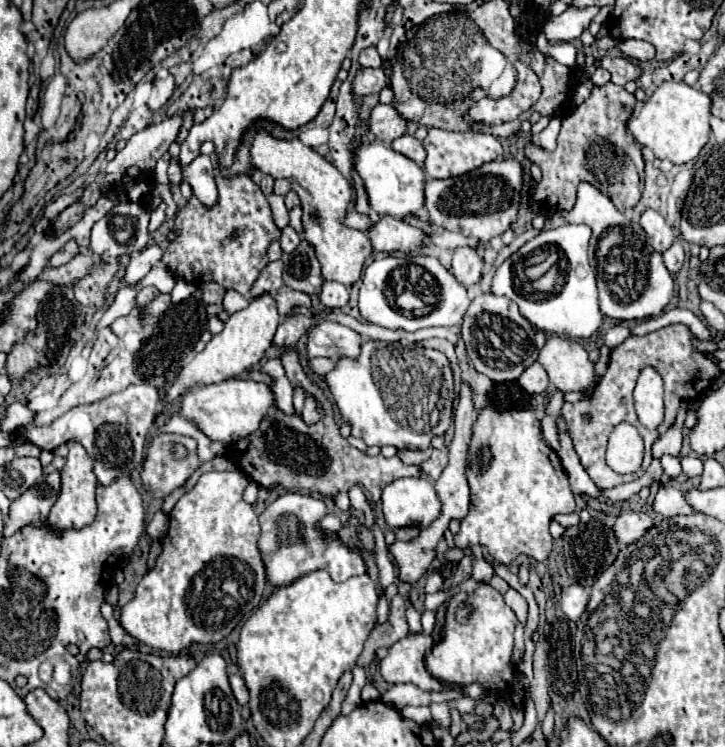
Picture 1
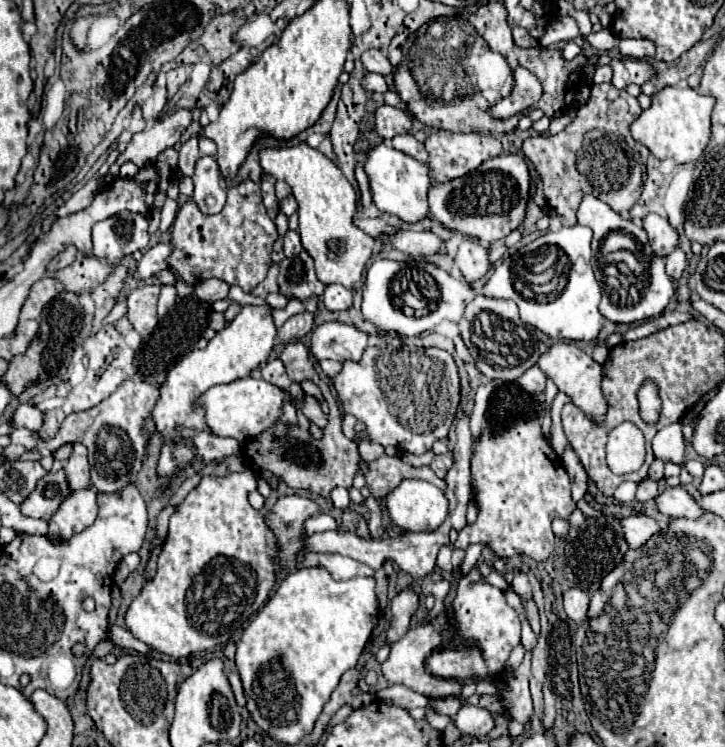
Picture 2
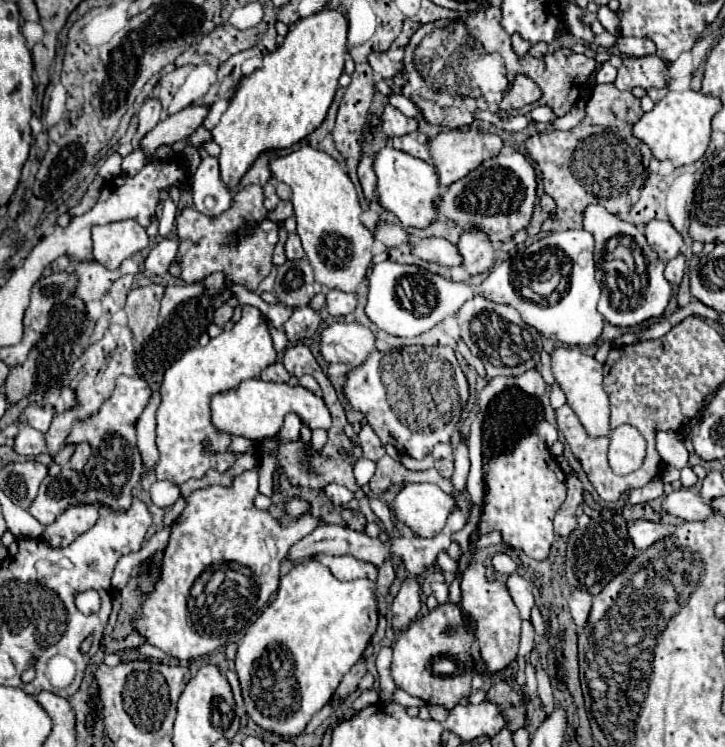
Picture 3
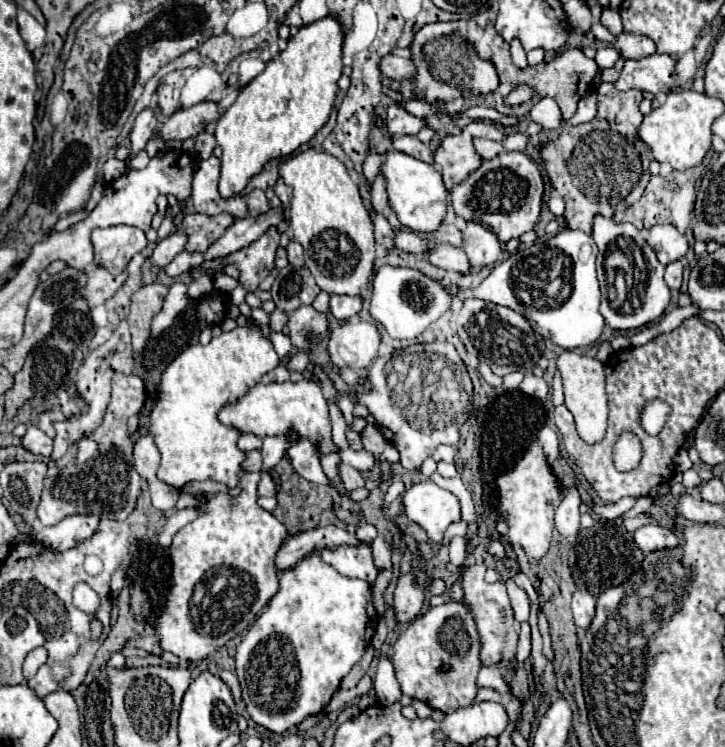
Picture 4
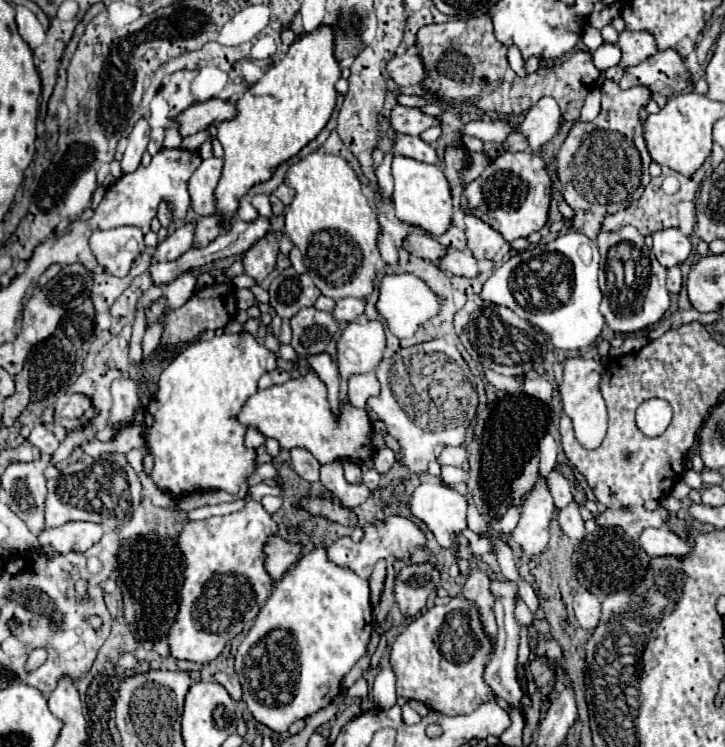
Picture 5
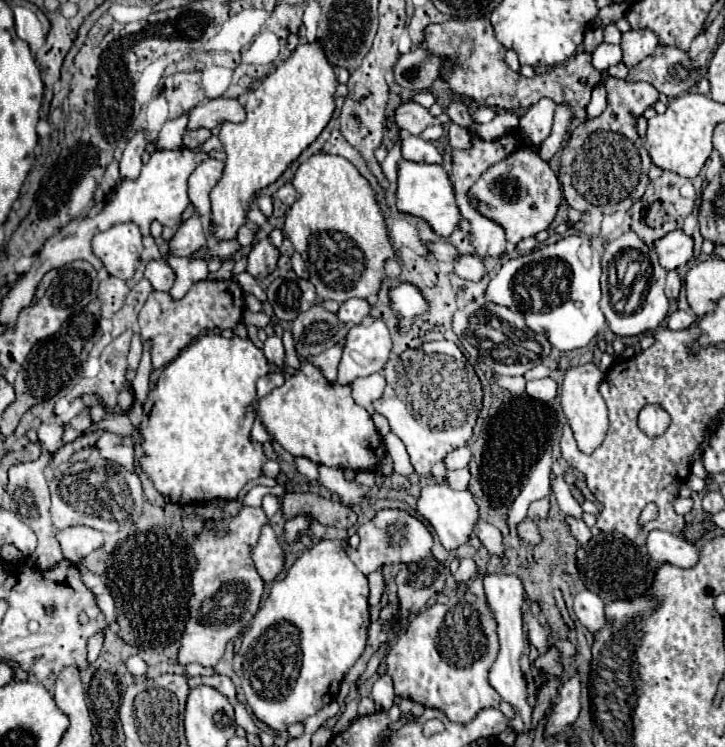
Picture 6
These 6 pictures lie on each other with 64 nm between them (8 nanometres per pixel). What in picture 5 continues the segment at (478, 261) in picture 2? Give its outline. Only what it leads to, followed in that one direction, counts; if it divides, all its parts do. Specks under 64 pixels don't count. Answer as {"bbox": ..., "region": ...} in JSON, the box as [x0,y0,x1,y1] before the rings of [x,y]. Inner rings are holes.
{"bbox":[466,214,504,260],"region":[[[466,214],[466,238],[468,238],[468,250],[474,254],[476,260],[492,260],[496,252],[502,248],[504,240],[494,232],[488,224],[478,220],[476,216]]]}

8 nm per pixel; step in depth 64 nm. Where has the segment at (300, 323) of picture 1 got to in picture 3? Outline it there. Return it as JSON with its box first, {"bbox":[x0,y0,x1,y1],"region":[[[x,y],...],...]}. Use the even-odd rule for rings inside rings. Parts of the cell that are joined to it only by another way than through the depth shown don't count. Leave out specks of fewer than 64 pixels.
{"bbox":[284,308,320,344],"region":[[[296,308],[290,320],[284,324],[284,332],[290,344],[298,344],[310,338],[320,328],[320,314],[312,308]]]}

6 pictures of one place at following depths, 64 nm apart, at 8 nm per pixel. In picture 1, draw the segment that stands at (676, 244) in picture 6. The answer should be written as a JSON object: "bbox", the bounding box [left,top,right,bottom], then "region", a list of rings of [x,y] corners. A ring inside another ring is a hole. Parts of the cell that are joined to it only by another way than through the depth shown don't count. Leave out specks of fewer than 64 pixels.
{"bbox":[640,210,674,252],"region":[[[644,210],[640,216],[640,226],[646,230],[648,242],[656,252],[664,252],[674,242],[674,230],[656,210]]]}

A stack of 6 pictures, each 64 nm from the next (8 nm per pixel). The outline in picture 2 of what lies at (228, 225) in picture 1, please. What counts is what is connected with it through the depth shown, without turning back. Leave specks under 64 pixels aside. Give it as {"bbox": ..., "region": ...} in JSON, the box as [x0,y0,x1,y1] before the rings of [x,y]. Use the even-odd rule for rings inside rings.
{"bbox":[166,180,276,292],"region":[[[242,180],[240,184],[226,188],[226,206],[214,216],[202,214],[194,200],[188,200],[178,210],[172,224],[170,242],[174,246],[174,252],[168,256],[166,262],[188,284],[196,286],[202,280],[220,278],[228,286],[236,284],[244,292],[252,292],[252,288],[266,278],[266,272],[272,264],[270,252],[276,238],[276,224],[262,204],[260,184],[252,180]]]}

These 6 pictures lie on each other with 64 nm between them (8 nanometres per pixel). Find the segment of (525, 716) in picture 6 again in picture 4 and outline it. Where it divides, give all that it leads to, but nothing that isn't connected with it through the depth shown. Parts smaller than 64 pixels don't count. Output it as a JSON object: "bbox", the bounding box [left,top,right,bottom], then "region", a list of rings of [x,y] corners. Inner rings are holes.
{"bbox":[476,662,510,694],"region":[[[502,662],[496,666],[482,666],[478,672],[478,678],[476,678],[476,684],[492,688],[500,694],[510,694],[510,686],[508,686],[508,678],[506,678],[508,668],[510,668],[510,664],[502,664]]]}

